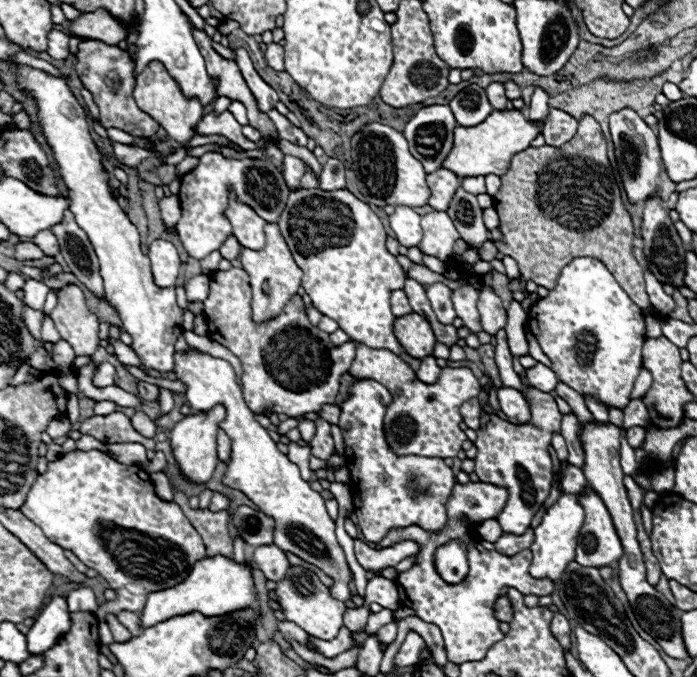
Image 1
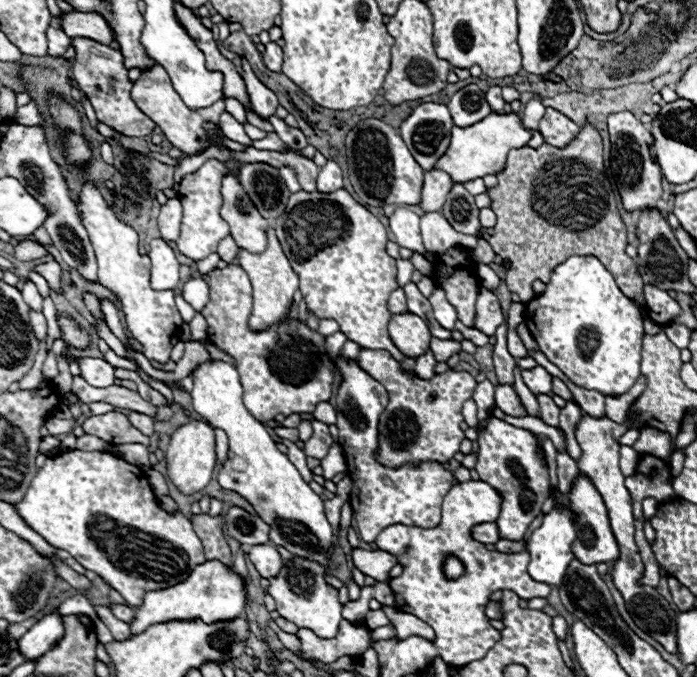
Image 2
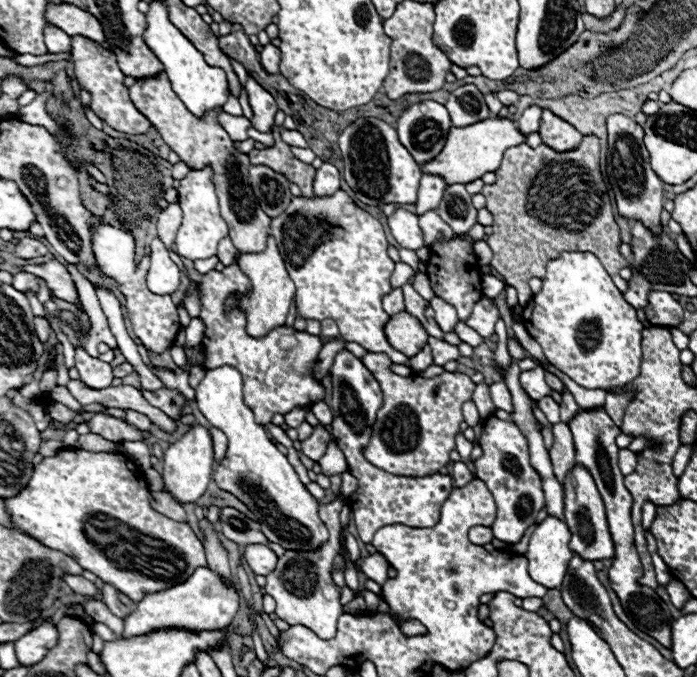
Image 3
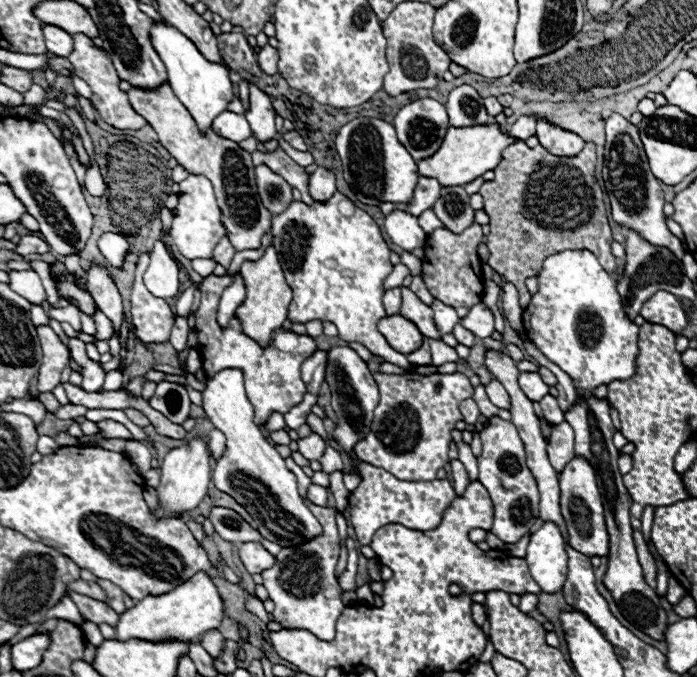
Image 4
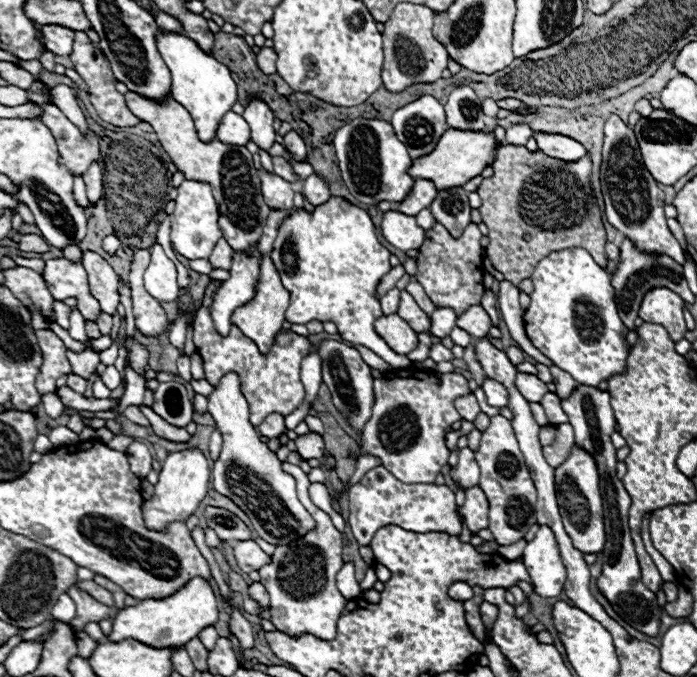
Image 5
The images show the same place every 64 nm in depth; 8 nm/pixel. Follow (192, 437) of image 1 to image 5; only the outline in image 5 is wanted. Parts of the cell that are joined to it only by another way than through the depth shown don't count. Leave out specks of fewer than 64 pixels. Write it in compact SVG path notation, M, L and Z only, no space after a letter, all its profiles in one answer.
M182 450L182 452L170 452L166 460L162 462L158 484L154 486L152 500L144 502L144 520L150 530L164 530L168 522L184 522L196 508L200 506L202 498L208 492L210 484L210 466L206 456L198 450Z

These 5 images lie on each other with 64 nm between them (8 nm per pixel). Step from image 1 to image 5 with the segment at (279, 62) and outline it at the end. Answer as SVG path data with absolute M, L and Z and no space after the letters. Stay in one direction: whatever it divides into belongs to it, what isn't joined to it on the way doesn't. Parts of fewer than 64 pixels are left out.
M262 48L258 54L256 54L256 62L260 66L260 70L264 74L274 74L276 72L276 52L274 48Z

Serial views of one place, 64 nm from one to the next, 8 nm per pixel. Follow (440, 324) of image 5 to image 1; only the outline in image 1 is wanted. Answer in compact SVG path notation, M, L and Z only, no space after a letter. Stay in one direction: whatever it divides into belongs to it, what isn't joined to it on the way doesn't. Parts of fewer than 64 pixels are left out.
M436 282L436 284L426 286L426 296L430 300L430 306L436 318L444 324L452 324L456 318L456 310L452 304L452 288L448 288L442 282Z

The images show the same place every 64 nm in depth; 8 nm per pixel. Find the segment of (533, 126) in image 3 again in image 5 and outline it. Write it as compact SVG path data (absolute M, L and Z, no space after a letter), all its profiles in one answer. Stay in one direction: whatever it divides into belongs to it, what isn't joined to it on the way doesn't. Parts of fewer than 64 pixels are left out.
M514 124L506 130L506 142L508 144L526 144L526 140L532 136L532 128L528 124Z

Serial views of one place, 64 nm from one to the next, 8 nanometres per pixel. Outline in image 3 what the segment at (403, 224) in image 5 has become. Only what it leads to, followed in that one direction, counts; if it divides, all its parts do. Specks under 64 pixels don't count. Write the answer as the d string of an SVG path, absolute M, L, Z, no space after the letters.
M398 208L392 216L388 216L388 226L390 226L392 236L396 238L396 242L402 248L418 250L418 248L424 246L422 230L418 226L418 216L416 214L412 214L404 208Z

